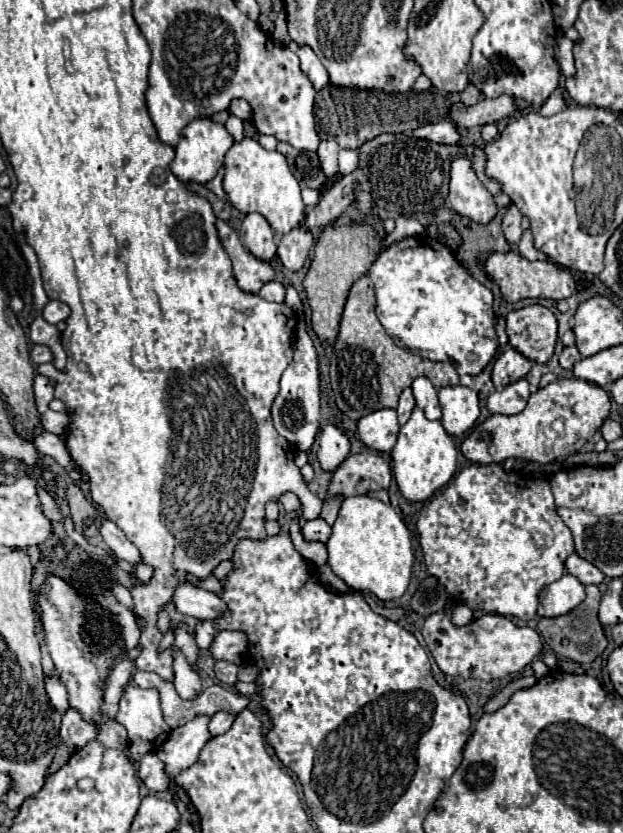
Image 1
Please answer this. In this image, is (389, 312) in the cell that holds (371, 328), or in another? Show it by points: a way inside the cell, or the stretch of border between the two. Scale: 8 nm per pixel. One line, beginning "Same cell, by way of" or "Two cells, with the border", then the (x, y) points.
Two cells, with the border (368, 275), (373, 282), (375, 290), (377, 300), (376, 314), (388, 336), (398, 346), (409, 350), (412, 354), (420, 356), (420, 358), (451, 363)

